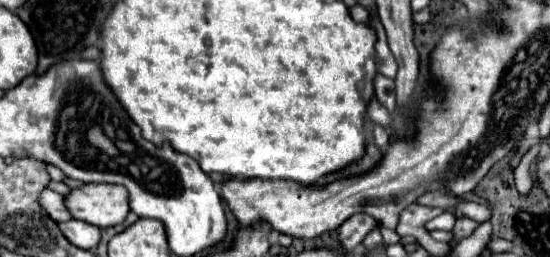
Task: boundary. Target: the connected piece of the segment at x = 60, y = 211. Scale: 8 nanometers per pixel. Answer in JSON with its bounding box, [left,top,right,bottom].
[40,189,70,221]

